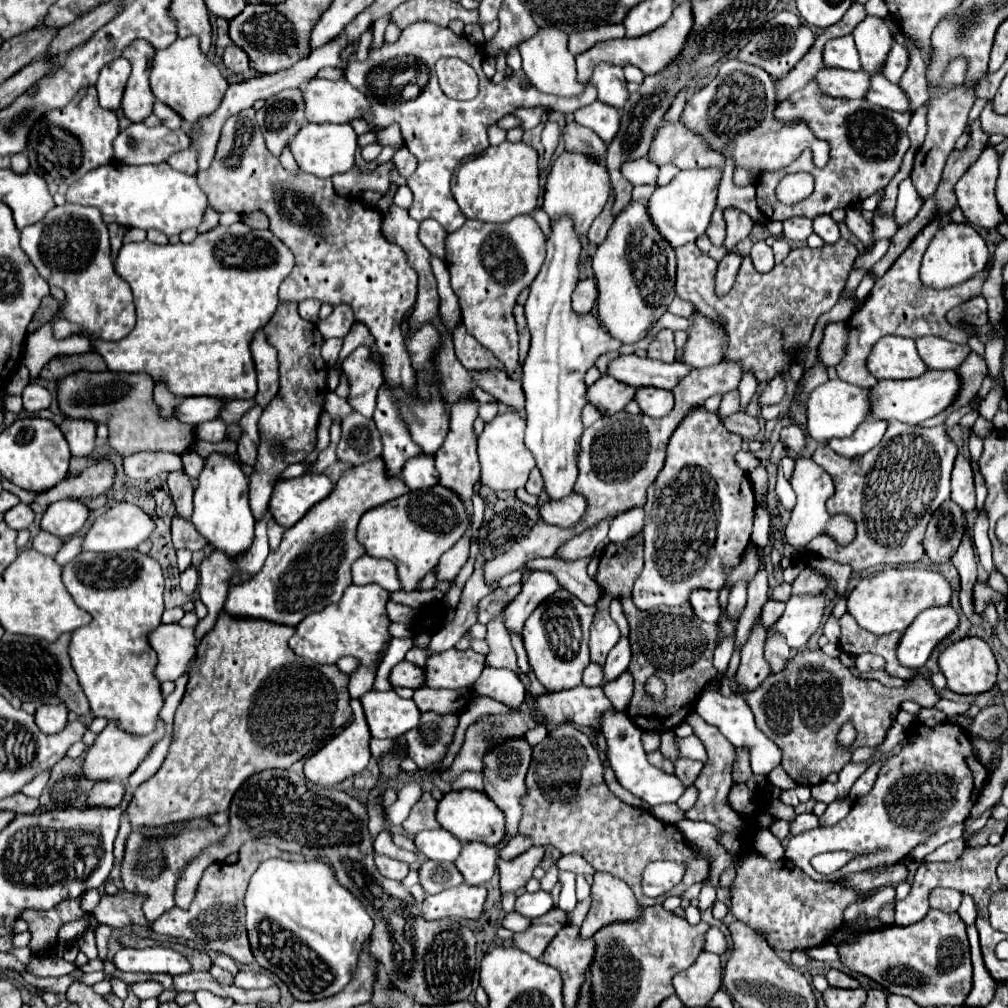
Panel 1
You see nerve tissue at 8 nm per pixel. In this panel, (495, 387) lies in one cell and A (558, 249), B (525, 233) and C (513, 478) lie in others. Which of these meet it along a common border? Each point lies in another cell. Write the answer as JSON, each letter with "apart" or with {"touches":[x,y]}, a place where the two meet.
{"A":{"touches":[524,393]},"B":{"touches":[511,376]},"C":{"touches":[513,410]}}

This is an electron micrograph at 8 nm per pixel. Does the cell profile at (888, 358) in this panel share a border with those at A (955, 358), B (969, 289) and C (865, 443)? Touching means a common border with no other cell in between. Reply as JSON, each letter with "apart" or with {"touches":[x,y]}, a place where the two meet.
{"A":{"touches":[919,355]},"B":{"touches":[874,344]},"C":"apart"}

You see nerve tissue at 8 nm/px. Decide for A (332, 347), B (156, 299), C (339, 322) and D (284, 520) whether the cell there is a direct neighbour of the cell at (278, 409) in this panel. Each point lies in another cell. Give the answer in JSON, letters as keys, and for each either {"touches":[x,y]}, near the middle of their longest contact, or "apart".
{"A":{"touches":[321,355]},"B":{"touches":[272,315]},"C":{"touches":[319,331]},"D":{"touches":[271,492]}}

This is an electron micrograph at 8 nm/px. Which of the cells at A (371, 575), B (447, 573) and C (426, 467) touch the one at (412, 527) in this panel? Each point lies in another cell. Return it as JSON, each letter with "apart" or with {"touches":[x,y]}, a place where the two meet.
{"A":{"touches":[390,561]},"B":{"touches":[448,550]},"C":{"touches":[425,488]}}

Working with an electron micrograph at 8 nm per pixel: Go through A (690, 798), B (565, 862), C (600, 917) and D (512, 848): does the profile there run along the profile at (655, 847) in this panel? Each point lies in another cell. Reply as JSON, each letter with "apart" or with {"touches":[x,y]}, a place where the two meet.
{"A":"apart","B":{"touches":[582,857]},"C":{"touches":[624,883]},"D":{"touches":[528,837]}}

